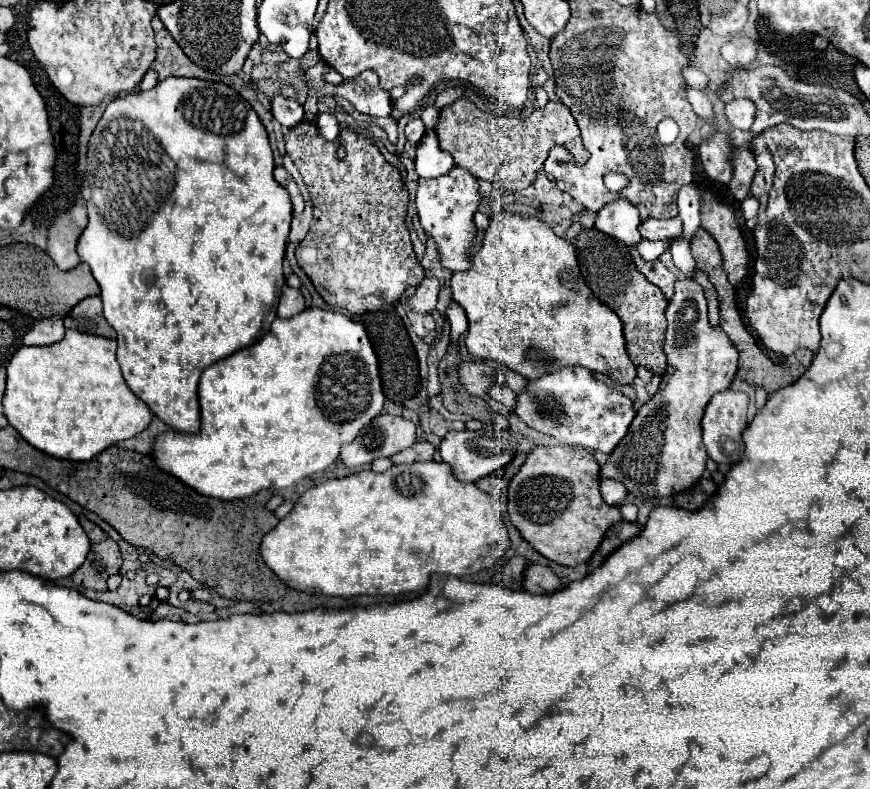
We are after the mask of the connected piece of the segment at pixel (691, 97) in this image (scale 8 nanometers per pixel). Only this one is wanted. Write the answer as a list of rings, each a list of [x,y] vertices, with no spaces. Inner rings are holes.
[[[686,84],[686,88],[684,88],[684,92],[686,92],[686,98],[688,98],[688,102],[692,104],[694,112],[696,112],[700,118],[712,120],[712,104],[710,104],[710,100],[706,98],[706,94],[700,92],[700,90],[696,90],[696,88],[692,88],[692,86],[688,86],[688,84]]]

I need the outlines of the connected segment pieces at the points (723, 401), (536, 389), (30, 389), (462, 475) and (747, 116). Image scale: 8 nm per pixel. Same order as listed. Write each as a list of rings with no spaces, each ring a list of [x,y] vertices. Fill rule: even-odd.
[[[724,390],[718,392],[710,404],[706,406],[706,414],[702,418],[702,438],[708,456],[718,462],[718,464],[736,464],[744,452],[744,442],[742,442],[742,430],[748,424],[748,404],[750,398],[746,392],[738,390]]]
[[[568,366],[536,380],[528,380],[528,386],[516,394],[514,414],[526,426],[552,436],[566,446],[580,446],[610,454],[622,436],[626,436],[636,410],[630,398],[598,382],[588,368]]]
[[[66,330],[66,336],[52,346],[22,346],[6,366],[8,386],[4,394],[4,414],[20,436],[48,456],[86,462],[108,446],[140,434],[152,420],[152,410],[134,396],[122,378],[116,362],[116,340]]]
[[[484,426],[478,432],[462,430],[462,432],[448,432],[440,442],[440,456],[442,462],[446,462],[452,468],[452,474],[460,482],[476,482],[494,470],[506,466],[514,458],[514,444],[508,444],[504,440],[504,434],[508,430],[498,430],[492,426]]]
[[[732,100],[726,104],[724,108],[724,116],[728,120],[728,124],[732,128],[738,128],[738,130],[748,130],[754,122],[754,104],[750,100]]]

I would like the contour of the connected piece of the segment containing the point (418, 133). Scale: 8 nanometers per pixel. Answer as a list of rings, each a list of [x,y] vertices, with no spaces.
[[[412,118],[406,124],[406,140],[410,140],[410,142],[420,142],[424,132],[426,132],[426,126],[424,126],[424,122],[420,118]]]

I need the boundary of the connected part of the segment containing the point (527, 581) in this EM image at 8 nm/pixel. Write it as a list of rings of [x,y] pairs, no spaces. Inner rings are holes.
[[[528,564],[524,570],[524,590],[530,594],[546,594],[558,590],[562,584],[558,576],[548,568],[540,564]]]

